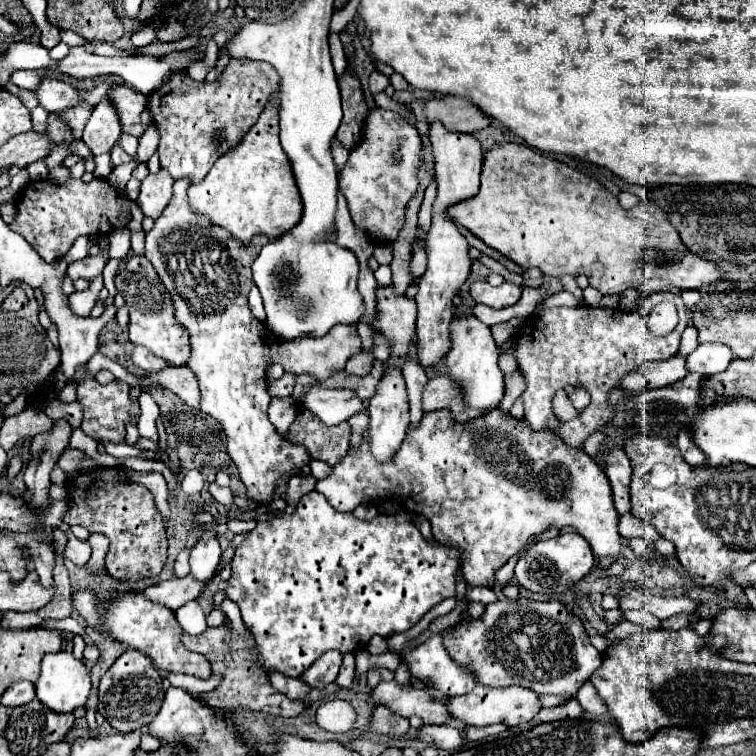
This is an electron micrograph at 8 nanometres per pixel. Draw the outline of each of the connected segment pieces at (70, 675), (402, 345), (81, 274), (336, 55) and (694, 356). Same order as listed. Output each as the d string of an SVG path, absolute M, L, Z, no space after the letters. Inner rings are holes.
M60 651L54 655L46 655L42 661L42 673L36 683L36 695L42 705L52 709L54 713L72 713L78 707L84 707L92 689L90 671L86 665L72 657L68 651Z
M378 287L376 297L378 297L378 303L376 303L374 325L380 333L384 333L384 337L388 341L392 341L392 345L390 345L392 357L406 357L410 347L414 345L412 337L416 333L416 303L412 299L406 299L406 297L396 297L392 287Z
M88 255L86 259L68 265L68 277L70 277L72 281L76 281L76 279L88 279L88 281L92 281L92 279L96 279L96 277L102 275L104 265L106 265L106 263L100 263L100 261L98 261L98 255L96 255L96 257L90 257L90 255Z
M336 33L330 35L330 55L332 55L332 63L334 63L334 69L336 69L336 75L342 77L346 73L346 53L344 53L344 47L342 47L342 41Z
M704 343L704 345L698 345L686 357L686 367L700 375L716 375L726 371L732 359L734 359L734 353L730 353L728 345Z

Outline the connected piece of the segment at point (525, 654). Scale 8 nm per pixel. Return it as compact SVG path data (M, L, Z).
M558 601L488 603L480 619L466 617L458 625L454 637L446 639L446 649L460 665L468 665L482 685L520 685L538 695L560 695L564 701L574 699L578 689L602 665L602 655L590 645L582 621Z

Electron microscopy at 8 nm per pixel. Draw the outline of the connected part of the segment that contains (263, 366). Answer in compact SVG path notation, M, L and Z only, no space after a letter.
M178 179L174 183L172 201L158 217L152 231L146 233L146 259L150 259L162 285L170 293L178 325L182 325L190 335L192 351L190 351L190 361L186 361L186 367L196 375L200 383L200 393L202 393L200 411L214 417L224 427L224 433L228 437L230 457L236 463L240 479L248 489L248 497L252 497L256 503L268 505L272 501L274 481L284 473L296 475L300 467L308 463L310 455L306 449L302 449L302 445L290 445L268 421L266 409L270 403L270 395L266 391L266 369L274 363L280 363L286 371L295 375L310 373L320 381L326 381L326 377L334 375L344 367L348 357L356 355L362 349L360 337L356 335L356 325L336 325L330 333L326 333L320 339L302 337L294 341L278 341L262 321L260 323L256 321L256 317L248 307L248 291L252 287L250 265L260 253L262 245L268 243L268 237L256 235L248 245L240 245L226 231L206 221L206 217L190 211L186 197L188 185L190 185L188 179L186 181Z

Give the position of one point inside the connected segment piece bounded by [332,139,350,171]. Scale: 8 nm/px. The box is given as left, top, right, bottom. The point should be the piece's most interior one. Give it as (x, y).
(340, 152)

